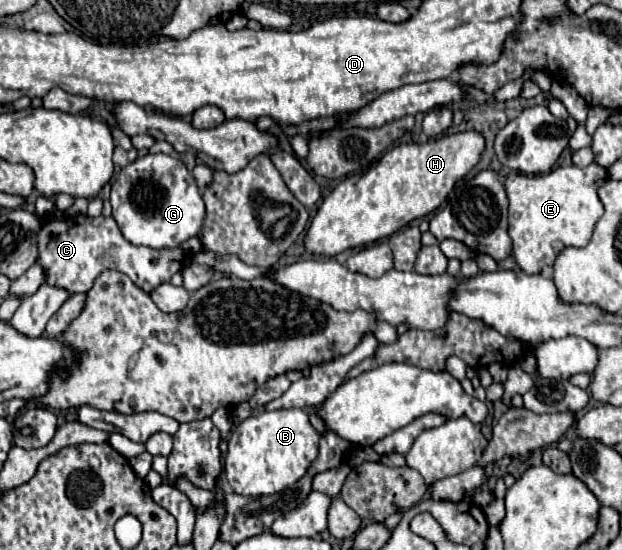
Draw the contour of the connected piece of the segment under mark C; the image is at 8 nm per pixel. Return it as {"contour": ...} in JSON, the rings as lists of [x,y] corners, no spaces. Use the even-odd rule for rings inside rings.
{"contour":[[[54,215],[40,217],[42,225],[38,229],[38,259],[36,263],[44,269],[46,282],[53,287],[66,289],[72,293],[86,293],[92,287],[92,281],[104,269],[116,269],[128,275],[145,292],[150,293],[156,285],[170,281],[174,273],[184,269],[190,263],[190,253],[180,247],[174,249],[150,249],[128,243],[116,221],[112,217],[64,217],[56,219]]]}

